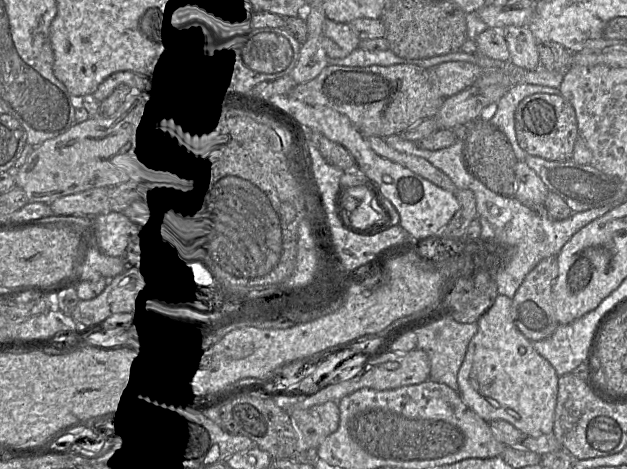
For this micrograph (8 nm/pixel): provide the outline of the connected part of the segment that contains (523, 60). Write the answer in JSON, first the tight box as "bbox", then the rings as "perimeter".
{"bbox":[498,25,540,71],"perimeter":[[[508,25],[498,30],[506,41],[511,64],[528,71],[540,67],[536,40],[528,27]]]}

